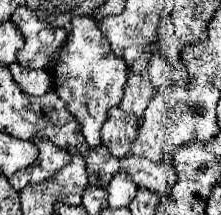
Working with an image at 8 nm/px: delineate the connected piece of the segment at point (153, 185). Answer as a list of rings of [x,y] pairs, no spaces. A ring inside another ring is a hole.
[[[141,156],[123,158],[123,172],[127,172],[129,178],[137,186],[143,186],[147,190],[157,190],[157,192],[161,192],[165,186],[175,184],[175,180],[177,180],[175,168],[171,164],[167,164],[167,162],[155,164]]]

